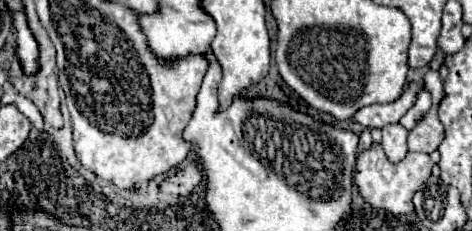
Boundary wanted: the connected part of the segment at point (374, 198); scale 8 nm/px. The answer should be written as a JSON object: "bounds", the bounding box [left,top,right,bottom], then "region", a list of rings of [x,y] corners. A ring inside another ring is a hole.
{"bounds":[356,145,432,215],"region":[[[372,145],[368,151],[360,153],[356,159],[356,185],[360,195],[376,209],[390,211],[394,215],[404,215],[412,213],[412,195],[424,185],[424,181],[430,177],[432,171],[432,161],[426,153],[408,153],[404,161],[398,165],[386,161],[386,155],[382,153],[380,145]]]}

